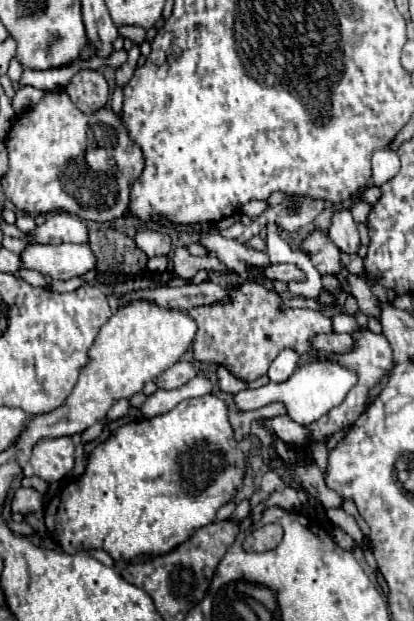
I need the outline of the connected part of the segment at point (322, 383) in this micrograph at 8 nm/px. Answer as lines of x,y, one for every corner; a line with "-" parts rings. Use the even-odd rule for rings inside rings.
318,354
318,356
304,358
296,368
296,372
286,382
278,382
278,384
270,382
258,390
238,392
236,406
240,408
240,412
248,412
248,410
258,410
262,406
268,406
272,402
282,402
288,410
290,420
302,426
310,426
312,422
328,414
332,408
340,406
346,394
356,386
356,382
358,382
358,374
354,374
354,370
350,370
348,366
340,364
334,358
328,358
326,354

